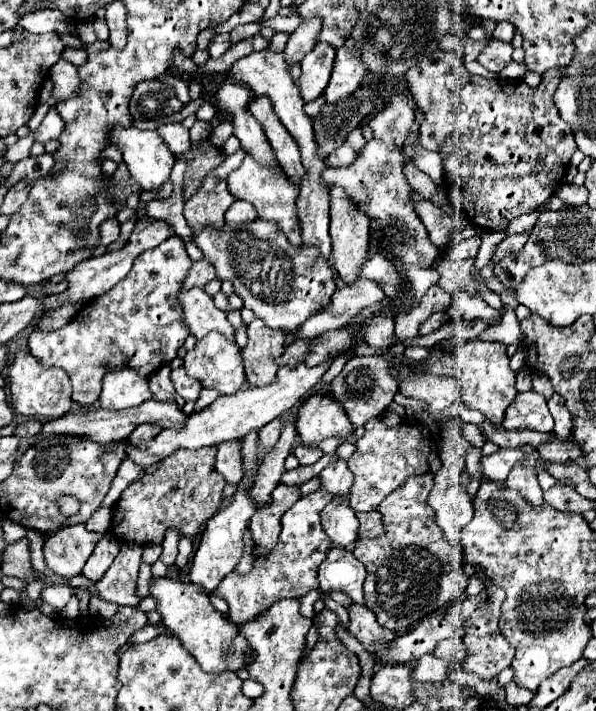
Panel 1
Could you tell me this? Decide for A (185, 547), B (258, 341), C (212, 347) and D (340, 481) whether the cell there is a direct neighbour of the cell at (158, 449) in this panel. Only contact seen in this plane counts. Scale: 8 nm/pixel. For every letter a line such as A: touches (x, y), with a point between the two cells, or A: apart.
A: apart
B: touches (267, 384)
C: touches (230, 394)
D: apart

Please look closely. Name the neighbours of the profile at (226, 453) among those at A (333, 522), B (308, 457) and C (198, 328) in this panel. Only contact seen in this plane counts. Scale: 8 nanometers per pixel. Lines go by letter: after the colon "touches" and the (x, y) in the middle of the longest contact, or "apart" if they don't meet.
A: apart
B: apart
C: apart

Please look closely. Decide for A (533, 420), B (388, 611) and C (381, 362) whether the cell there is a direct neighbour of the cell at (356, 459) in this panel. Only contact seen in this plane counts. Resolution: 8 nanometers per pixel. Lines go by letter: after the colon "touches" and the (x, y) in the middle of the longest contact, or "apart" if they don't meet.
A: apart
B: touches (400, 486)
C: touches (370, 417)

